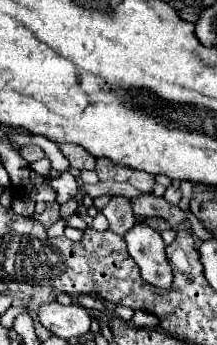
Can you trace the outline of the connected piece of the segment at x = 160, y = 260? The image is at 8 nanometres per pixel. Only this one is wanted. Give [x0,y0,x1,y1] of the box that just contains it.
[125,225,173,289]

